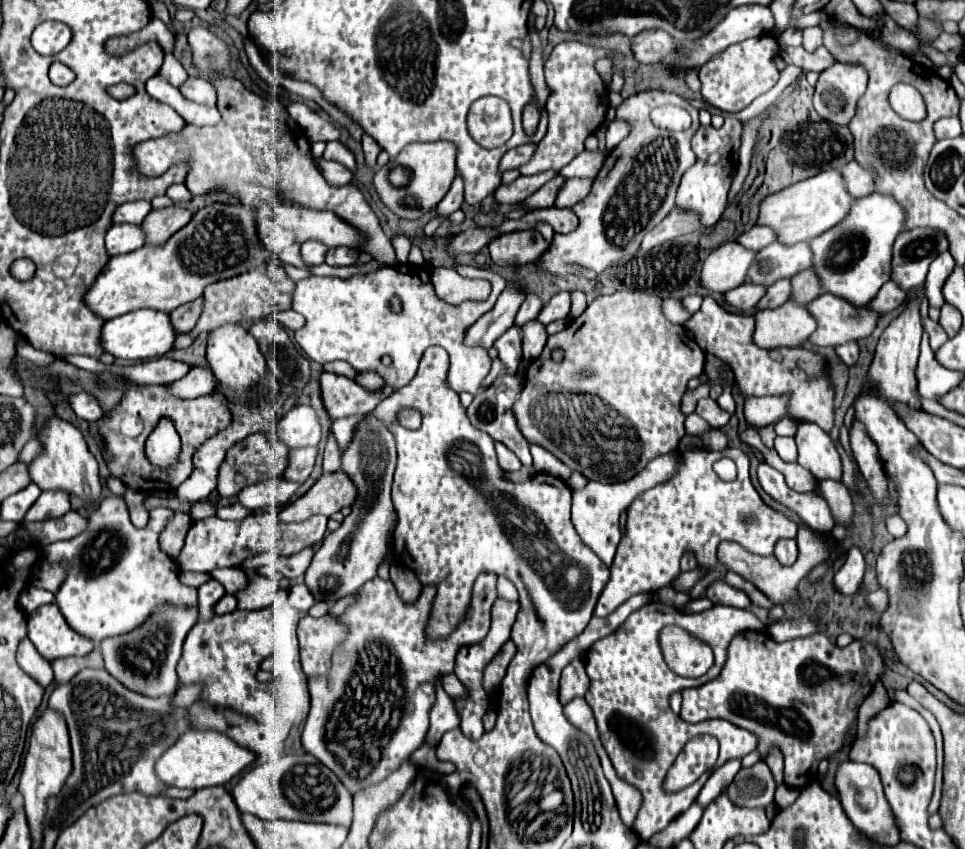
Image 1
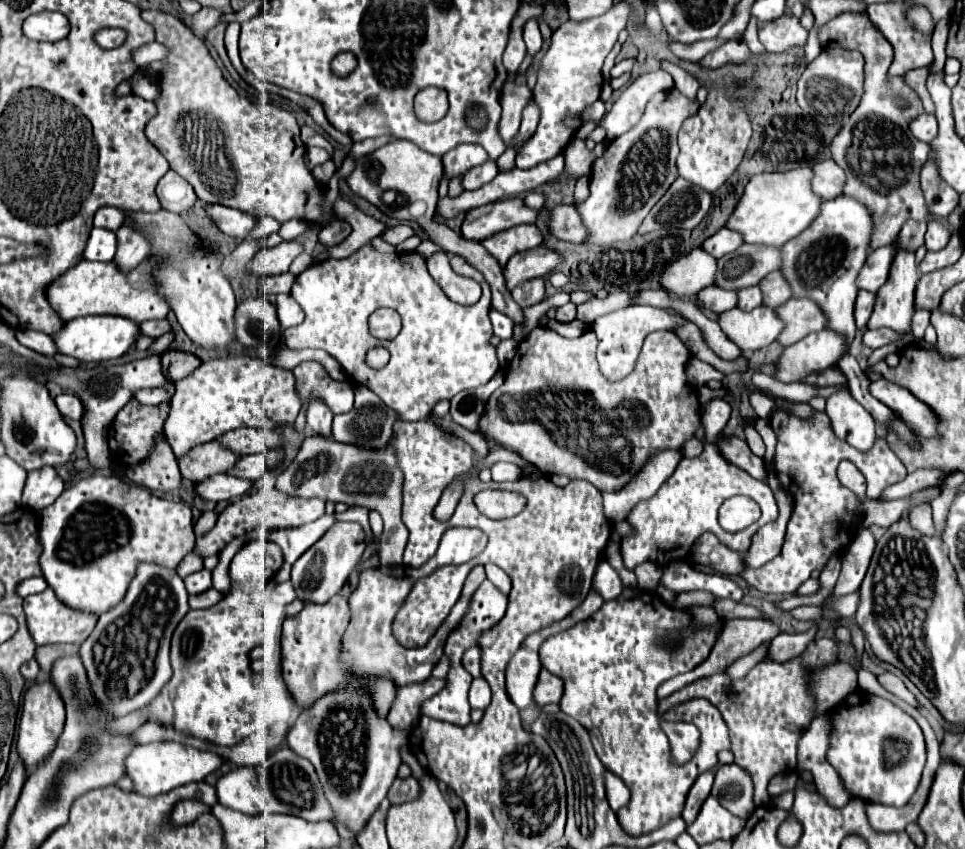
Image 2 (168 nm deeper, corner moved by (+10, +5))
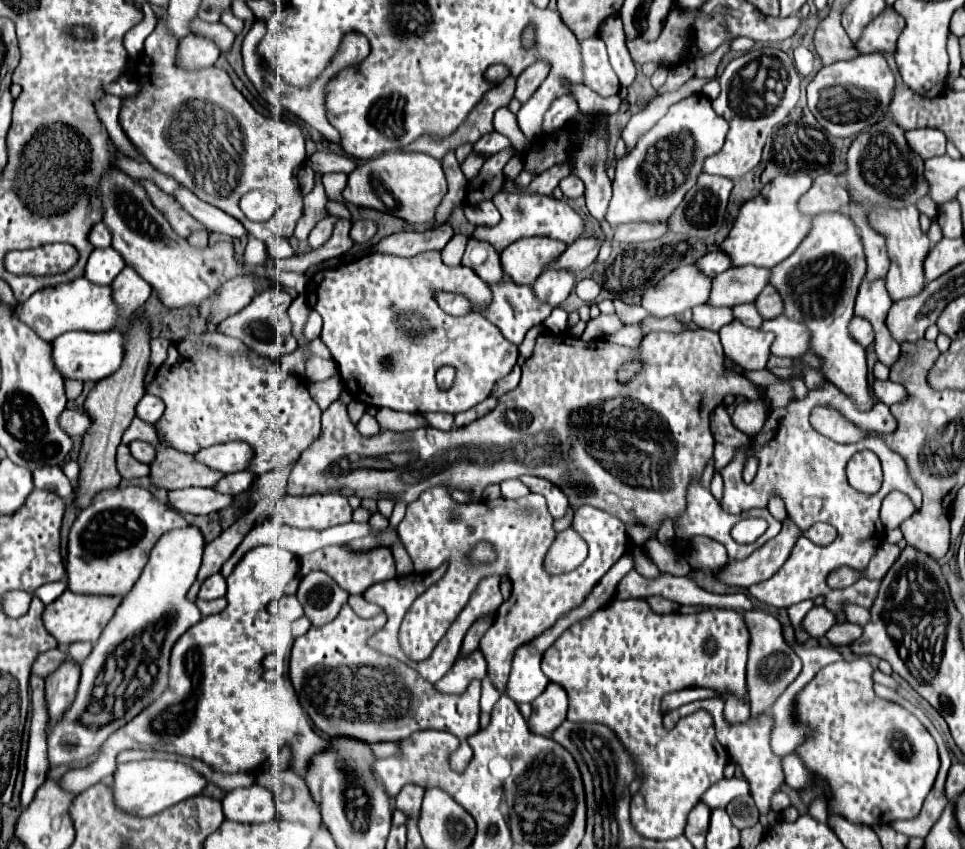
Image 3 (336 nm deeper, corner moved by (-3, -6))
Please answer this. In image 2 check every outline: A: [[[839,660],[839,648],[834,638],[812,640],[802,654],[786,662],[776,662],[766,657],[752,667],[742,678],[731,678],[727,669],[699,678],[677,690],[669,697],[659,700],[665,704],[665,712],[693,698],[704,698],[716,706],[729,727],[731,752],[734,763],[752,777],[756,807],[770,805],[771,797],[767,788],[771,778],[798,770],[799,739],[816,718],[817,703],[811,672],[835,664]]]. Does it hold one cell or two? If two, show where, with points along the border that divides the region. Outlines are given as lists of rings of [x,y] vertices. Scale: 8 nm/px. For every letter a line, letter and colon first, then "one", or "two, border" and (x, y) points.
A: one

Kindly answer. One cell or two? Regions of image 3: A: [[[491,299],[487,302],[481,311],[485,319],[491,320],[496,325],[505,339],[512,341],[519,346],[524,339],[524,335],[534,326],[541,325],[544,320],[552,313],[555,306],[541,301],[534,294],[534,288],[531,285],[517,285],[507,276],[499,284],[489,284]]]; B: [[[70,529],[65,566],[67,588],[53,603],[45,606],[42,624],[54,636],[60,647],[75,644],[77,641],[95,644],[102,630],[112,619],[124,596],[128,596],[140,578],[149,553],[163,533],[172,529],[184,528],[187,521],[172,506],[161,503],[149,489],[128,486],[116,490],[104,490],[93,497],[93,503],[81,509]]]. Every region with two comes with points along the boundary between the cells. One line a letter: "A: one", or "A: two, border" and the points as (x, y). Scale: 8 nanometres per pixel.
A: one
B: two, border (66, 588), (83, 594), (119, 595), (122, 598)

